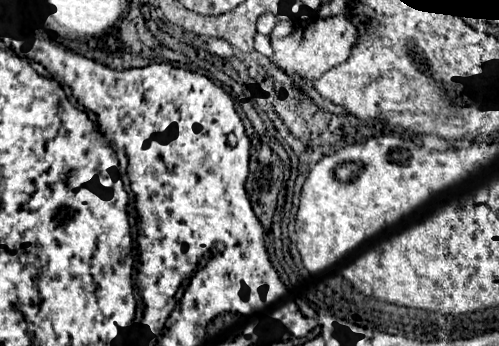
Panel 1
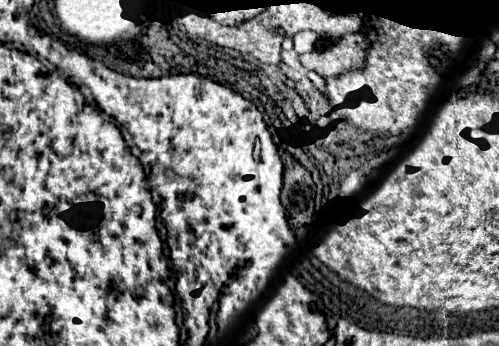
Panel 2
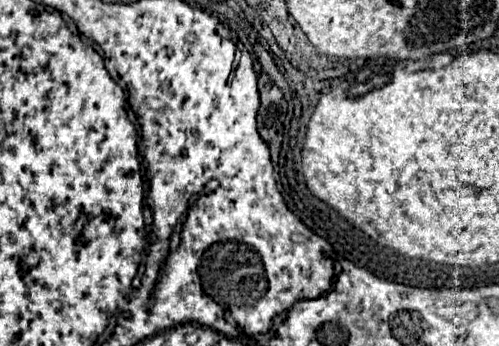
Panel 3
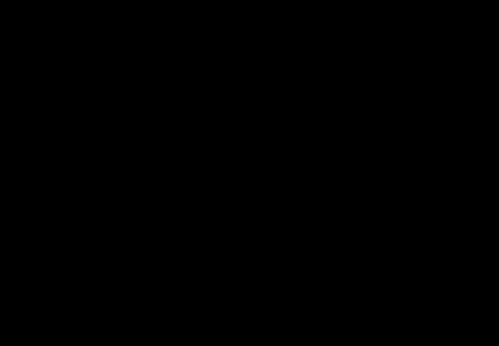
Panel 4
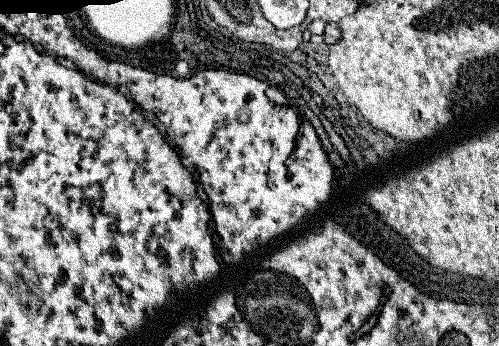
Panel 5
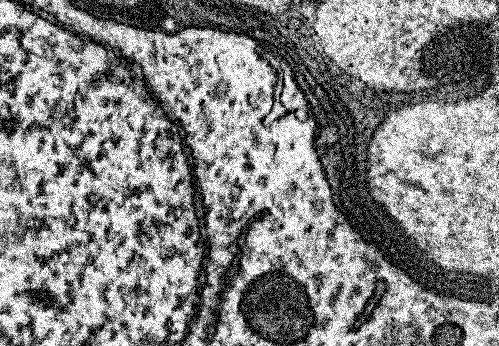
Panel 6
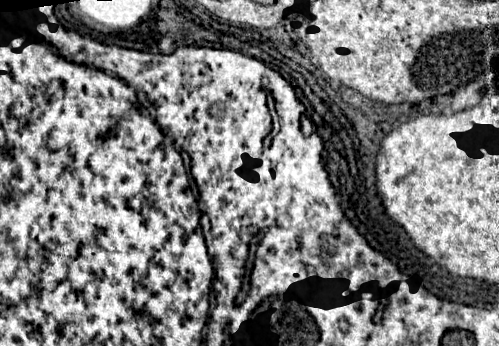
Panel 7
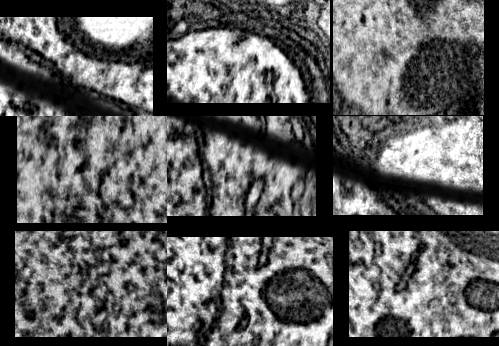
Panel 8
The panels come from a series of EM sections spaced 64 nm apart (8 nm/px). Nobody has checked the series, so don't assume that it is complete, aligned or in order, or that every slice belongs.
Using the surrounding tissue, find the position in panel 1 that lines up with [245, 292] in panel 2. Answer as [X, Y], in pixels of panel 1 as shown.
[219, 278]

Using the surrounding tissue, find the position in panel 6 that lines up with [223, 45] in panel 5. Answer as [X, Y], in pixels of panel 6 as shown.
[208, 5]

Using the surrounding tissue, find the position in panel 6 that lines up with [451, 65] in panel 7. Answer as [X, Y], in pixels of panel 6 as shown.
[458, 56]

